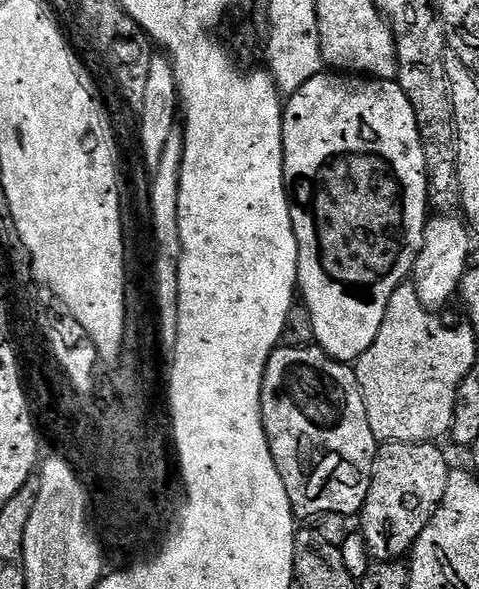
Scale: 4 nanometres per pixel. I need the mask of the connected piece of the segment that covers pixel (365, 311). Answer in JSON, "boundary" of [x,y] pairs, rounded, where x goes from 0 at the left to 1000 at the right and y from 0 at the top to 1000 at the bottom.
{"boundary":[[[676,122],[653,129],[620,156],[597,168],[591,183],[591,311],[599,321],[603,367],[612,380],[612,394],[620,401],[624,423],[624,477],[630,518],[641,521],[645,537],[653,537],[653,564],[658,581],[668,594],[706,615],[741,616],[787,577],[787,564],[795,559],[795,543],[804,543],[804,523],[812,523],[812,503],[831,486],[852,477],[864,460],[875,423],[883,418],[883,396],[896,368],[891,341],[891,287],[887,285],[887,258],[883,239],[871,217],[871,197],[862,190],[862,177],[854,177],[854,163],[833,148],[831,138],[772,129],[718,129],[708,122]]]}

